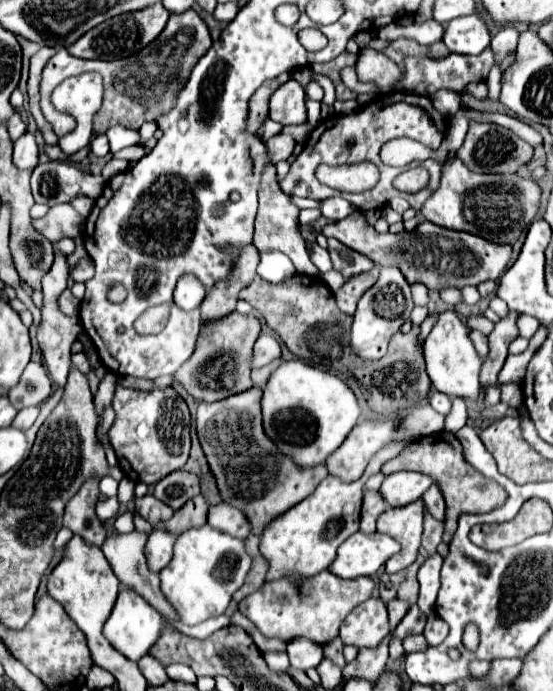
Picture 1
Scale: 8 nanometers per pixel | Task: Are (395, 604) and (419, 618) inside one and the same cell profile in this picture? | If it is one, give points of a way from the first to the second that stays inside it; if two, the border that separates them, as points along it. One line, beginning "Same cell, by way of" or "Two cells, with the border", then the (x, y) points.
Two cells, with the border (391, 631), (397, 628), (397, 625), (399, 625), (399, 623), (403, 620), (403, 617), (405, 617), (410, 607)

